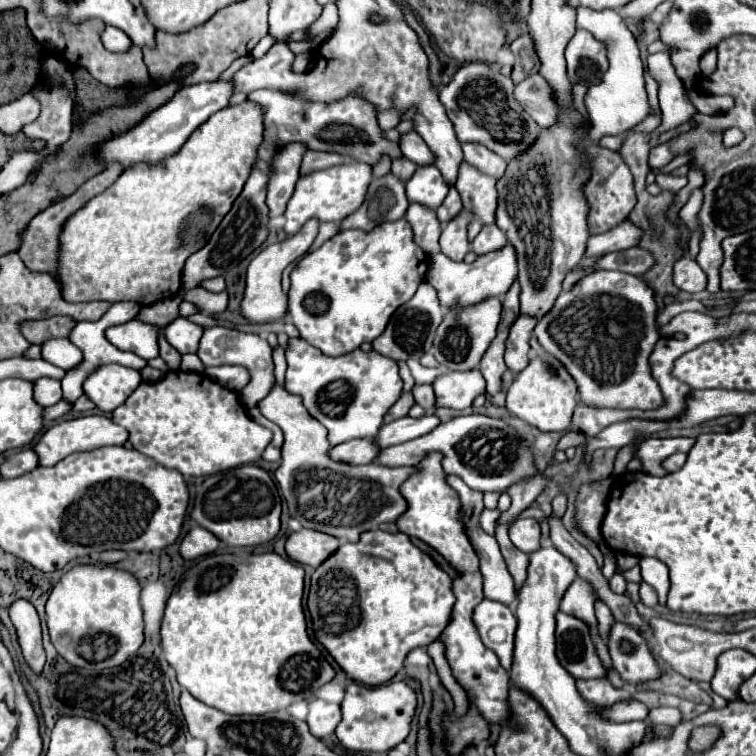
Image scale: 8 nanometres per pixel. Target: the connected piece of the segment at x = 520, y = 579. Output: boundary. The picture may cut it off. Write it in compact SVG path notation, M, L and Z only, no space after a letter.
M502 524L496 528L496 540L498 540L498 546L500 546L500 552L506 560L506 566L508 566L508 572L512 574L514 578L514 584L516 584L516 592L522 588L524 580L526 580L526 568L528 568L528 554L522 554L520 550L514 550L514 546L510 546L510 538L506 538L506 526L508 524Z

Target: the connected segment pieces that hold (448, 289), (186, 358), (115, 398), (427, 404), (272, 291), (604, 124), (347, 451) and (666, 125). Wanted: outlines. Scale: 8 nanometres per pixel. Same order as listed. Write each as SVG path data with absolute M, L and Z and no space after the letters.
M506 244L498 254L486 254L476 258L474 264L466 262L450 262L444 254L436 254L430 258L430 268L426 272L426 280L436 288L438 300L446 310L462 310L474 306L486 298L502 298L512 282L518 276L518 264L514 258L514 248Z
M184 354L180 370L184 370L184 372L204 372L204 364L200 362L200 358L196 358L196 354Z
M104 364L98 366L82 384L84 394L104 412L118 408L142 382L140 372L120 366Z
M414 384L412 396L416 404L420 404L426 412L434 412L434 390L432 384Z
M308 220L298 234L294 234L292 238L286 238L284 242L278 244L270 244L268 248L264 248L248 266L246 272L246 288L244 288L244 298L240 302L240 312L242 316L252 322L252 324L266 324L278 318L284 318L284 314L288 312L288 296L282 292L282 270L294 262L296 258L300 258L302 254L306 254L306 250L312 246L314 238L318 234L318 220Z
M576 8L576 26L582 26L584 30L590 30L596 38L602 38L606 46L610 46L608 54L608 70L598 86L590 86L585 96L585 106L588 108L588 114L592 118L592 128L588 132L588 142L600 142L604 136L618 136L628 130L628 126L636 126L640 120L646 116L654 114L648 94L644 88L644 64L640 60L640 50L636 44L636 38L630 36L630 30L626 30L626 24L622 18L610 10L592 10L592 8Z
M356 438L344 444L338 444L330 450L330 456L338 462L348 464L372 464L378 458L380 446L376 446L374 438Z
M656 52L648 56L648 68L652 70L654 78L658 80L658 100L662 112L662 123L652 132L651 137L658 138L668 130L678 128L680 124L688 122L696 112L686 96L686 88L674 74L670 66L668 52Z

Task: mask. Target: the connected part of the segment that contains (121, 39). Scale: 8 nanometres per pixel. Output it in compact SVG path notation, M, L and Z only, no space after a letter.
M104 26L102 30L102 42L108 50L112 52L118 52L118 50L124 50L132 40L126 36L126 32L114 28L114 26Z

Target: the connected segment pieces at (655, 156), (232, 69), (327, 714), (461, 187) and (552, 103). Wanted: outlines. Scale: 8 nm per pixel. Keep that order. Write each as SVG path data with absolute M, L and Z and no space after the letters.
M666 144L650 150L650 168L664 168L672 160L674 160L674 152Z
M250 54L250 57L248 55L243 56L238 58L237 60L235 60L232 65L226 70L224 71L221 76L220 79L221 80L230 80L232 79L232 77L234 76L234 74L239 71L242 67L244 67L245 65L249 64L252 62L252 57Z
M314 698L310 702L310 712L308 712L306 722L310 726L310 732L316 738L322 738L322 736L328 736L336 730L340 718L342 716L340 716L340 706L338 704Z
M462 164L454 188L460 194L464 212L472 212L482 224L494 224L494 214L496 214L494 178L486 178L484 174L478 174L478 170L474 170L472 166Z
M540 72L530 74L522 82L516 84L516 100L524 106L524 110L540 124L540 126L554 126L558 120L558 104L552 96L550 84L542 78Z

